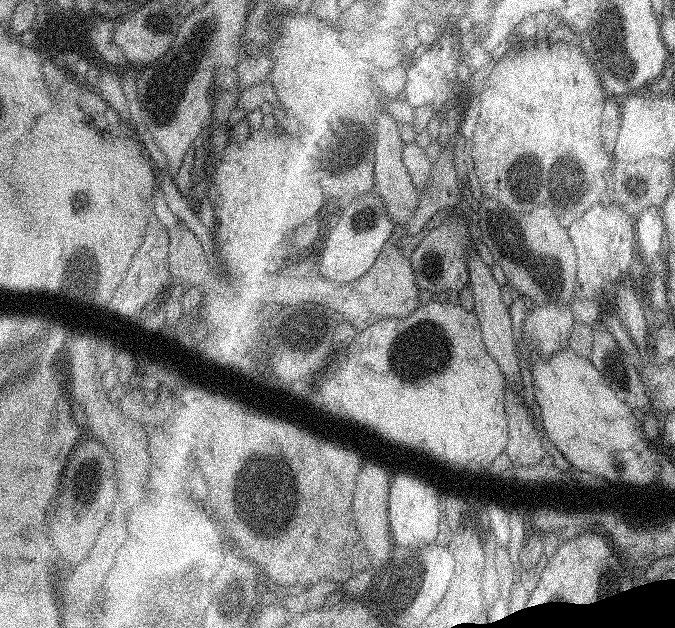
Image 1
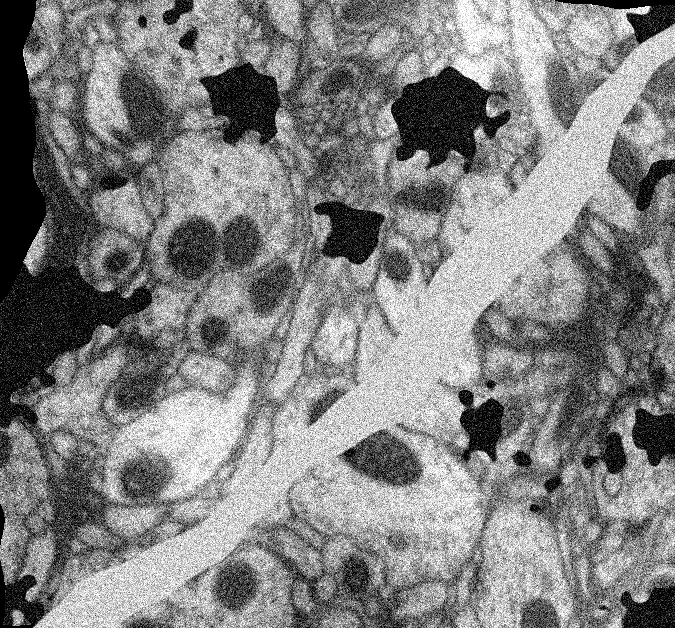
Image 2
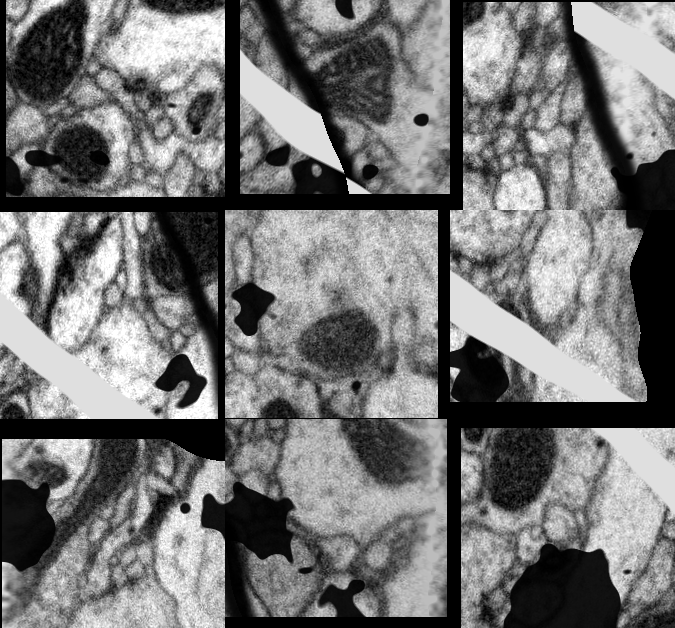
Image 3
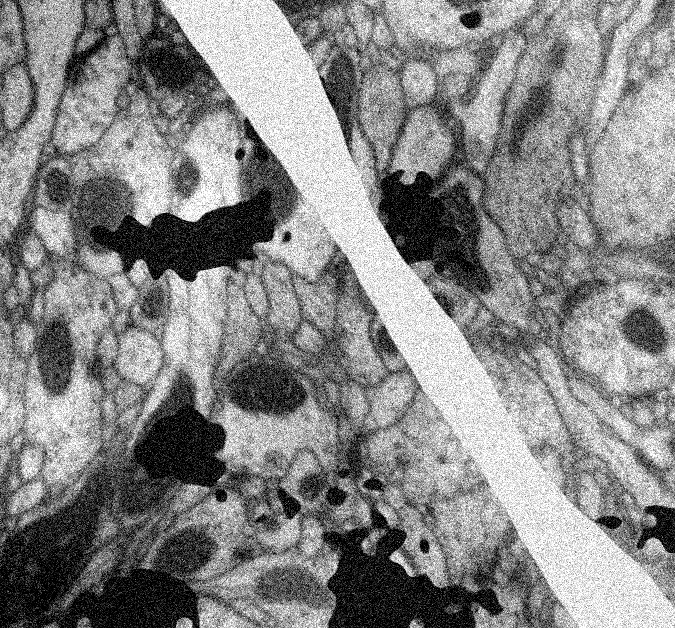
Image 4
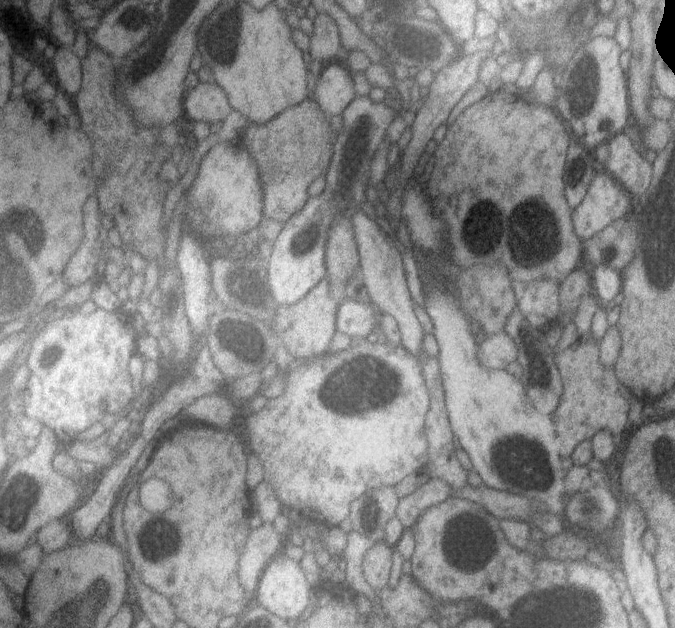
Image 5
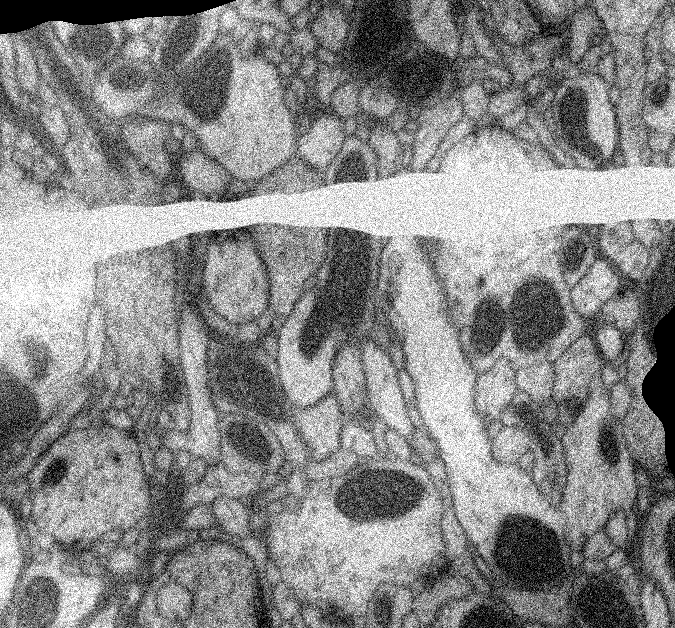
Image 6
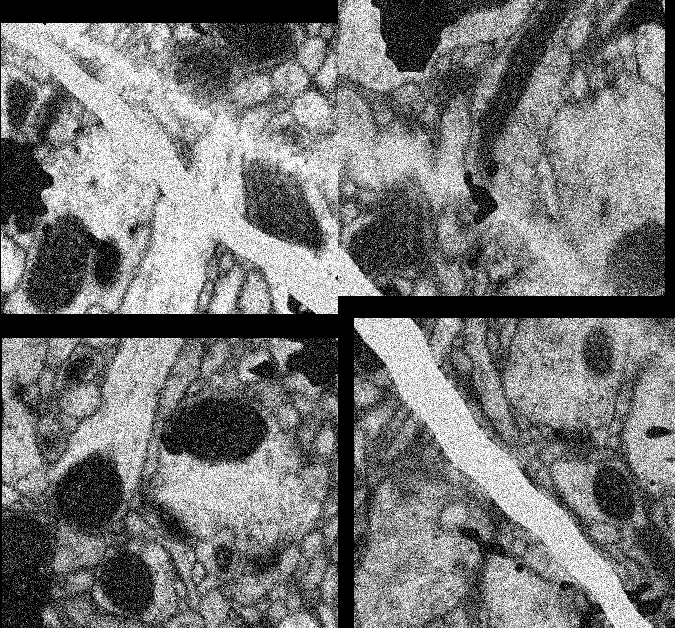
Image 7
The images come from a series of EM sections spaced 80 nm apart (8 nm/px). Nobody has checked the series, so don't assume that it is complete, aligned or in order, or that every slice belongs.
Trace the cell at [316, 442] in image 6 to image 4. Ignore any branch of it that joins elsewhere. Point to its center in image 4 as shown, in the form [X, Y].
[316, 303]

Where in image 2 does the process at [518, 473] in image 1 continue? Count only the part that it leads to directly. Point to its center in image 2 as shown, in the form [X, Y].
[181, 512]

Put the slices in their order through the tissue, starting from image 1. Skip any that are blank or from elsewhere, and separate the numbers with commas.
1, 2, 5, 6, 7, 3, 4

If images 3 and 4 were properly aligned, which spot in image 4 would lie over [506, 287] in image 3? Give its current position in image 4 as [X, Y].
[674, 412]

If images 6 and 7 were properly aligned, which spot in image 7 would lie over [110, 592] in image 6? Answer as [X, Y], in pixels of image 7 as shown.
[549, 481]

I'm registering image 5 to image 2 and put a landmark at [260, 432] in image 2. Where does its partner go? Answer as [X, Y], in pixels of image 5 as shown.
[432, 407]

